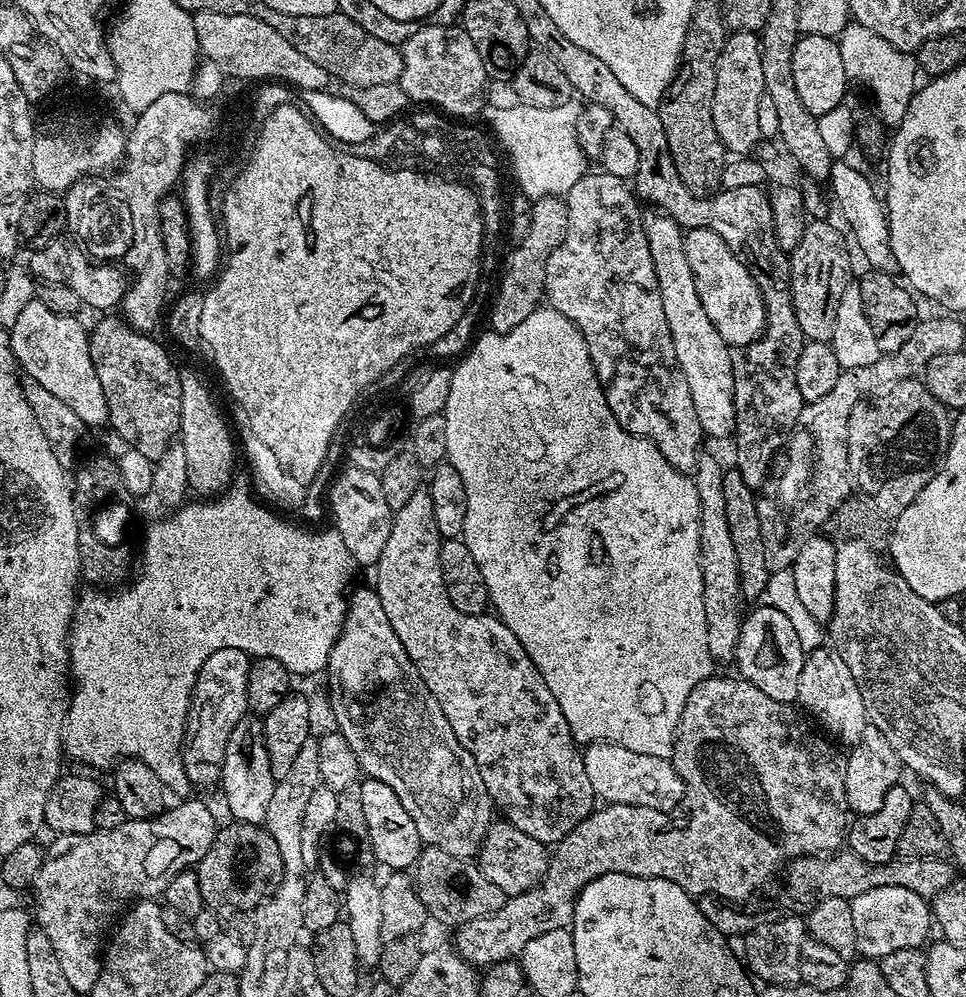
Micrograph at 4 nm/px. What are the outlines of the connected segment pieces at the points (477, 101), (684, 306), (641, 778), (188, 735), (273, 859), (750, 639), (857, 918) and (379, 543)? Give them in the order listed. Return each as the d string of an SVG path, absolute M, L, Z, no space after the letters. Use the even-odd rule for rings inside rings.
M424 22L413 28L402 44L398 81L409 101L433 104L434 109L452 118L479 117L486 103L484 87L490 72L478 54L478 46L470 42L470 34L456 24Z
M648 210L644 224L642 220L642 235L654 266L656 292L662 300L666 340L669 345L672 343L672 352L676 355L674 364L693 400L700 431L705 437L731 437L736 426L736 407L732 397L730 348L714 330L714 324L706 314L706 306L702 306L702 298L698 298L694 270L690 270L690 262L686 262L684 232L663 212Z
M604 741L587 745L582 755L586 778L590 782L593 795L599 799L601 796L604 804L653 808L661 814L671 814L684 799L682 778L678 778L674 766L667 759L654 760L647 756L636 756Z
M219 648L202 662L196 683L192 685L192 701L188 707L188 721L184 723L184 742L180 757L189 781L215 785L220 778L226 754L226 738L249 711L246 682L250 657L247 652L233 648Z
M228 822L228 825L217 827L216 837L210 842L210 848L195 865L194 871L198 878L198 890L202 894L205 905L209 909L229 908L232 912L248 912L259 909L275 892L284 877L284 862L286 856L278 842L270 836L267 830L259 824L242 824Z
M771 606L763 607L743 617L734 664L740 667L739 675L766 694L766 698L791 705L798 694L798 674L802 674L806 650L800 646L796 632L788 624L783 611Z
M880 886L874 890L866 890L866 894L856 896L850 903L856 950L864 958L879 958L894 954L896 950L920 948L928 931L934 928L929 901L914 894L914 890L902 890L902 886Z
M348 466L348 469L337 478L328 492L328 504L332 507L331 523L342 534L342 542L346 550L352 555L357 565L368 564L374 566L382 554L382 546L386 546L386 538L390 538L393 512L386 506L386 497L382 495L382 482L375 471L363 466Z

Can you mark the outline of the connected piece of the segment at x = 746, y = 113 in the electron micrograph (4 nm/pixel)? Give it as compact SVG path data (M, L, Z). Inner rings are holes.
M733 32L722 46L716 67L716 85L712 95L712 117L725 149L732 154L748 154L762 137L758 128L758 102L764 94L760 38L754 32Z

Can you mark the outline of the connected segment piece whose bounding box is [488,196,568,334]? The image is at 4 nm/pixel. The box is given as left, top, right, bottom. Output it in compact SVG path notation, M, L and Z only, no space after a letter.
M544 196L540 199L537 199L535 203L531 205L532 213L528 216L528 229L524 232L524 237L520 240L520 245L517 246L516 249L513 250L512 253L508 256L508 261L504 264L504 273L500 276L500 285L496 288L496 297L492 300L492 313L489 314L488 320L490 323L491 331L498 332L498 333L505 333L509 332L510 330L514 330L514 326L519 326L522 322L526 322L527 320L533 319L534 313L532 312L535 310L536 307L539 306L540 300L542 304L542 297L544 296L544 271L546 270L546 262L550 258L550 254L554 254L554 250L557 248L557 246L562 242L562 238L564 237L564 234L566 232L566 226L568 225L568 206L567 203L561 197L559 196Z

